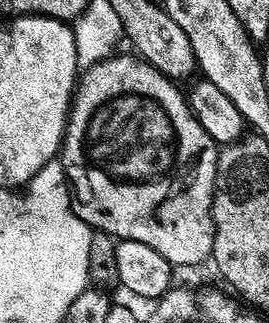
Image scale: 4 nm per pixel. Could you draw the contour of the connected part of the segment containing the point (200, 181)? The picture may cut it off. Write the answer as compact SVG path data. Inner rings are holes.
M114 53L102 62L96 62L80 75L73 91L73 100L69 108L69 119L65 122L65 139L61 142L59 161L65 169L65 180L69 183L71 205L74 212L93 230L107 232L115 239L139 240L139 244L147 244L163 256L174 268L181 266L197 266L213 253L213 181L217 171L217 155L219 143L211 140L207 132L203 132L203 124L195 120L189 107L189 99L180 90L174 79L160 74L155 67L144 58L132 53Z

